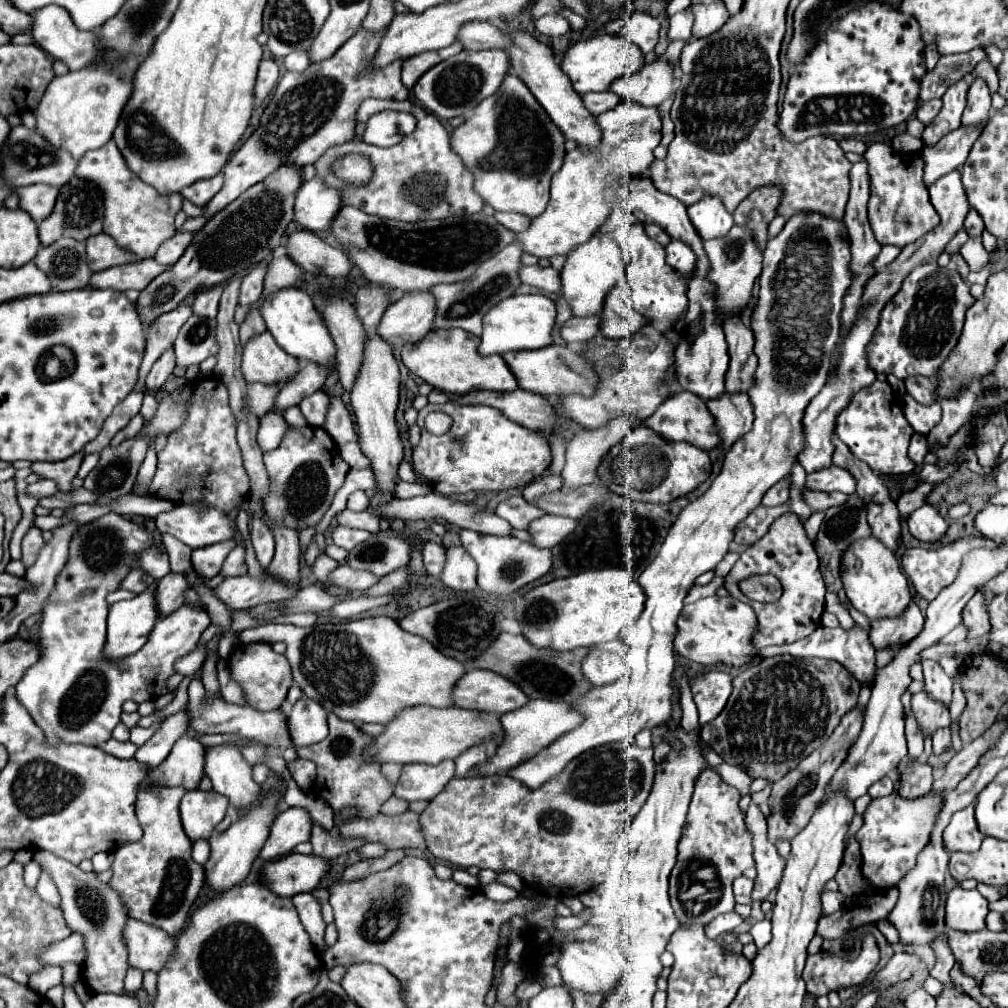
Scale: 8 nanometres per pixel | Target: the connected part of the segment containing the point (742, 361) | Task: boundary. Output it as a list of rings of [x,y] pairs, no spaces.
[[[726,320],[724,334],[730,354],[726,390],[730,394],[748,394],[748,390],[754,386],[754,374],[758,368],[758,358],[754,354],[754,334],[740,320]]]

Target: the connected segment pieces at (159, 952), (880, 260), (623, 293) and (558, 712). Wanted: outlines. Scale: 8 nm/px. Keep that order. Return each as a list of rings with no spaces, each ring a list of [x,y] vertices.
[[[134,918],[128,920],[124,930],[126,946],[128,946],[128,964],[142,972],[160,972],[162,966],[174,956],[174,938],[166,932],[138,922]]]
[[[884,245],[880,254],[874,259],[872,265],[877,271],[885,269],[900,254],[901,249],[894,245]]]
[[[624,276],[606,296],[604,310],[600,314],[600,332],[606,338],[618,340],[642,332],[644,328],[646,328],[646,320],[632,308],[630,286],[628,286],[628,278]]]
[[[528,700],[526,706],[512,710],[508,714],[500,716],[502,728],[506,730],[506,738],[498,746],[494,760],[484,762],[484,766],[474,766],[470,772],[470,778],[482,778],[482,776],[494,776],[494,774],[504,774],[518,766],[520,762],[526,762],[534,758],[542,748],[546,748],[550,742],[554,742],[558,736],[570,732],[582,722],[580,714],[574,714],[570,706],[564,702],[546,702],[546,700]]]

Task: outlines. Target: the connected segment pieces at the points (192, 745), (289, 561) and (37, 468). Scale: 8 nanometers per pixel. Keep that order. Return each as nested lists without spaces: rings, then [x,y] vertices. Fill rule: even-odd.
[[[182,736],[174,744],[168,758],[148,774],[148,782],[144,784],[144,787],[149,784],[160,783],[164,786],[182,786],[184,790],[196,790],[202,776],[204,776],[204,746],[190,736]]]
[[[260,512],[264,524],[272,530],[272,536],[276,540],[276,554],[268,566],[268,574],[274,574],[278,578],[284,578],[286,582],[298,584],[298,570],[300,570],[300,544],[298,544],[298,532],[290,530],[286,526],[270,526],[270,518],[266,518],[266,512]]]
[[[78,452],[66,460],[60,462],[34,462],[32,472],[36,472],[42,478],[50,478],[58,484],[60,492],[74,492],[72,480],[84,460],[84,452]]]

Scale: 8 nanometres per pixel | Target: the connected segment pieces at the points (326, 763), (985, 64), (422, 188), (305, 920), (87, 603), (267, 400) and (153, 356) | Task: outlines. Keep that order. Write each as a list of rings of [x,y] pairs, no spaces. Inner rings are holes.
[[[328,714],[328,726],[330,726],[330,734],[322,742],[296,748],[296,754],[300,758],[312,760],[318,768],[316,784],[324,786],[328,792],[328,794],[326,792],[322,794],[324,796],[322,800],[326,800],[334,812],[342,810],[344,806],[358,806],[360,818],[370,818],[370,816],[378,814],[380,806],[392,796],[394,786],[380,772],[380,764],[370,764],[362,756],[362,750],[370,744],[372,736],[360,732],[352,722],[340,720],[336,714]]]
[[[982,60],[982,62],[976,66],[976,70],[972,72],[972,78],[982,78],[982,80],[988,84],[988,88],[990,88],[992,94],[998,92],[998,76],[996,76],[994,66],[992,66],[988,60]]]
[[[368,98],[358,108],[358,120],[366,122],[372,114],[380,110],[400,110],[400,112],[412,114],[418,120],[416,130],[404,136],[404,140],[392,148],[372,146],[362,140],[350,140],[346,144],[330,148],[314,164],[316,176],[320,176],[328,186],[338,188],[346,204],[358,206],[360,210],[366,210],[366,214],[378,214],[382,218],[392,218],[392,220],[422,222],[422,220],[432,220],[432,218],[476,214],[484,208],[482,198],[474,194],[474,174],[470,174],[466,166],[462,166],[462,158],[458,158],[458,154],[454,154],[454,150],[450,148],[450,136],[436,116],[412,104],[410,100],[396,102],[396,100]],[[350,152],[370,158],[374,166],[374,174],[366,186],[350,186],[350,182],[342,182],[342,178],[334,178],[334,174],[330,174],[330,166],[338,158]]]
[[[310,892],[308,894],[298,894],[292,900],[294,900],[294,906],[298,910],[300,922],[310,936],[310,942],[316,946],[318,952],[324,952],[326,950],[326,942],[324,942],[326,922],[320,916],[320,902]]]
[[[106,514],[90,524],[82,524],[78,532],[74,534],[70,542],[70,556],[62,572],[56,576],[56,590],[48,598],[48,606],[42,612],[40,622],[40,646],[42,646],[42,658],[22,676],[22,680],[16,684],[14,692],[20,704],[30,712],[32,720],[42,728],[46,736],[48,746],[58,744],[86,744],[86,746],[100,746],[106,740],[110,740],[114,726],[120,722],[122,704],[126,700],[134,702],[146,702],[156,700],[158,696],[166,694],[164,686],[168,676],[174,674],[174,660],[188,654],[200,640],[202,632],[208,628],[210,618],[202,608],[194,606],[180,606],[170,614],[168,618],[160,618],[152,630],[152,636],[148,642],[132,656],[122,658],[120,662],[112,662],[104,654],[106,644],[106,616],[108,616],[108,604],[106,594],[118,590],[120,580],[130,572],[130,562],[134,556],[148,548],[152,544],[152,534],[138,526],[136,522],[130,522],[122,518],[120,514]],[[94,588],[94,594],[80,596],[82,590]]]
[[[248,384],[248,404],[256,416],[262,416],[274,408],[274,398],[278,394],[278,386],[262,386]]]
[[[180,304],[178,308],[174,308],[168,314],[162,314],[162,318],[158,318],[154,322],[154,326],[150,326],[148,336],[146,336],[146,356],[144,362],[140,366],[140,378],[134,390],[144,390],[144,380],[152,368],[152,364],[158,360],[158,356],[170,348],[174,344],[174,338],[180,330],[180,326],[192,316],[192,306],[184,306]]]

